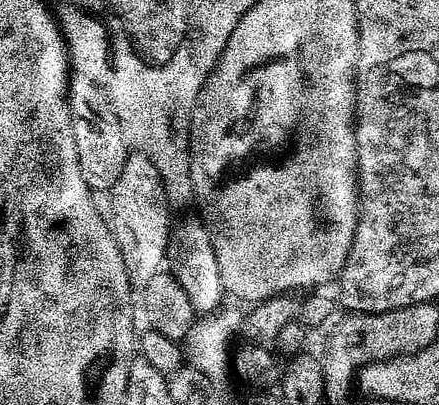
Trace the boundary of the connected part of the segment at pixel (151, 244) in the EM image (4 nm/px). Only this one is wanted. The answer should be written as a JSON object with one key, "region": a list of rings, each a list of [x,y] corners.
{"region":[[[143,156],[132,157],[127,160],[127,168],[123,168],[123,176],[119,176],[115,188],[98,190],[91,200],[97,209],[97,217],[103,220],[113,242],[119,244],[130,283],[140,283],[143,276],[146,279],[159,276],[169,253],[169,236],[175,222],[169,219],[171,209],[158,168]]]}

